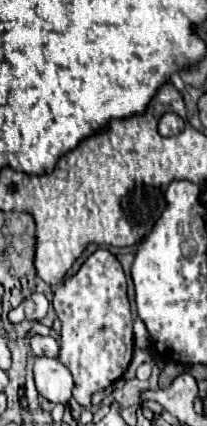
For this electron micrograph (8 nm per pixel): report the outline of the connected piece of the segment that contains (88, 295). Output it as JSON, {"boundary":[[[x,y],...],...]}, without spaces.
{"boundary":[[[96,250],[80,270],[54,292],[52,304],[62,322],[60,362],[74,376],[74,398],[80,406],[90,408],[90,398],[96,390],[104,390],[122,378],[134,350],[126,276],[116,256],[108,250]]]}

